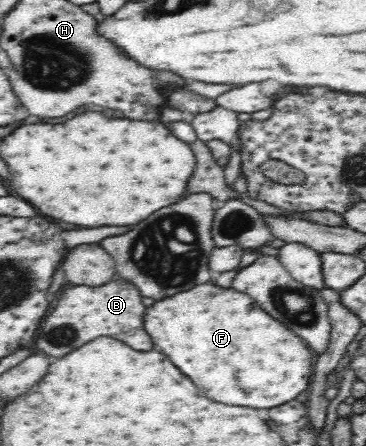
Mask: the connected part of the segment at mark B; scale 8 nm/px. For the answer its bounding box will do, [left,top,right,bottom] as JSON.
[35,280,153,358]

